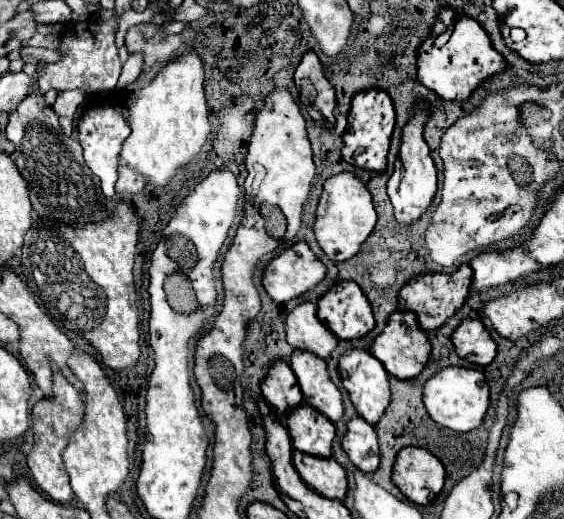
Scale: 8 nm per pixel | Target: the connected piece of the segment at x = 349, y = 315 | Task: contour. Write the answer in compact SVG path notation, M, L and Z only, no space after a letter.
M338 281L318 299L318 319L338 339L358 339L374 329L372 307L354 281Z

